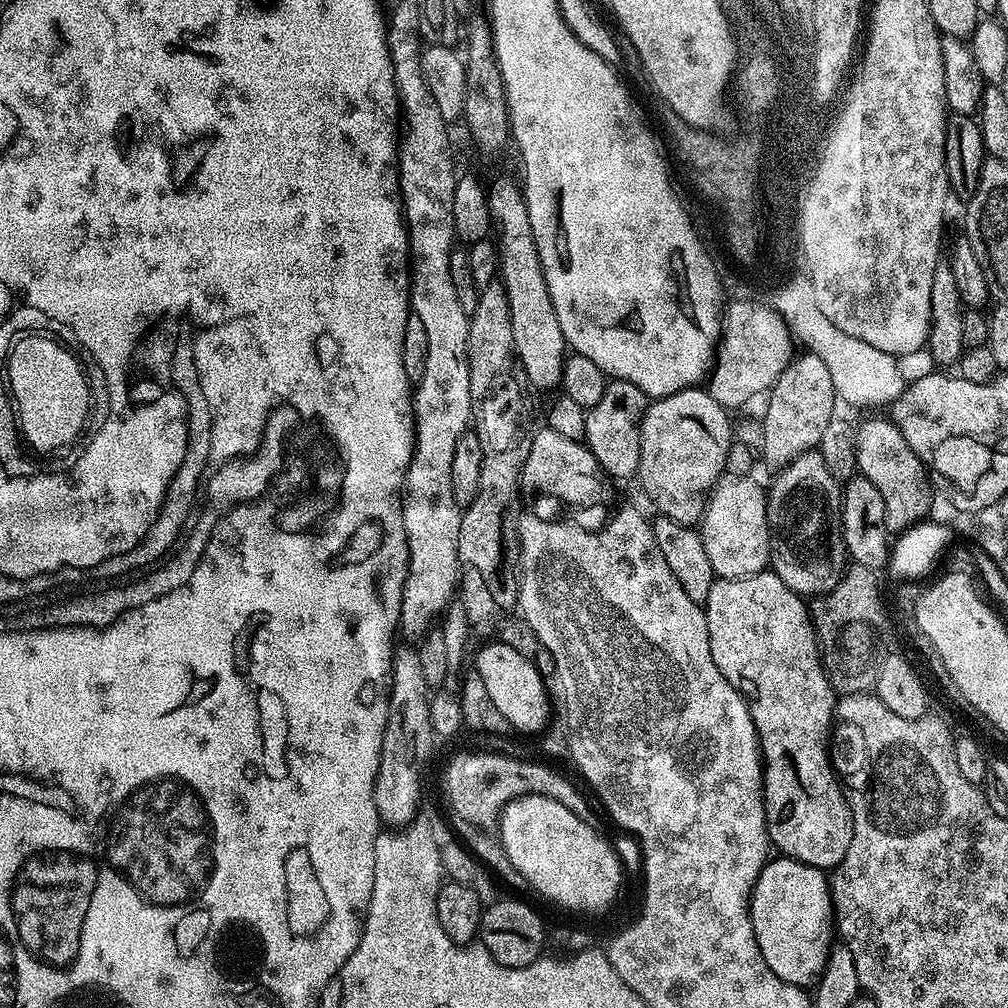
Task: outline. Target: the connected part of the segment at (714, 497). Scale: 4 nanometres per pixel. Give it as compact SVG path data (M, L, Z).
M723 475L716 481L704 505L704 514L698 521L698 531L702 538L702 546L706 546L706 558L710 558L710 566L717 577L734 580L737 576L753 576L769 567L768 559L768 497L765 489L752 480L751 475Z

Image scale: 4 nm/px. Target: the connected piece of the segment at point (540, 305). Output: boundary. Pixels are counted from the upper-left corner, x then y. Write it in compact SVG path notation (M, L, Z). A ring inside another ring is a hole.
M500 180L488 192L488 209L492 211L495 225L500 226L498 239L498 279L509 296L510 323L513 326L514 346L528 376L529 385L537 388L560 388L560 379L566 359L566 341L562 326L558 326L558 314L554 314L554 302L550 302L550 290L538 258L538 246L530 230L530 214L519 183Z

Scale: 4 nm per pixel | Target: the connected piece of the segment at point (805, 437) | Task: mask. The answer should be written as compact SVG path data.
M811 354L797 355L782 370L767 393L768 405L762 419L762 445L764 460L775 470L782 470L794 462L803 452L811 452L826 434L826 426L832 419L832 412L838 405L838 397L831 385L829 371L820 358Z

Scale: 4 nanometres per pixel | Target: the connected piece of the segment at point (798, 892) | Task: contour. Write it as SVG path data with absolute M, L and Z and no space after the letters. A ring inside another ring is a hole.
M787 858L769 859L760 872L758 882L752 891L750 911L754 938L758 942L758 950L762 950L762 958L766 958L766 966L770 966L770 970L774 970L774 974L778 974L778 978L791 984L797 984L799 988L808 990L819 985L828 955L834 947L834 941L832 941L832 936L834 940L832 890L825 869L815 868Z

